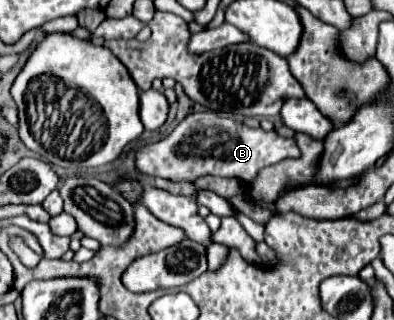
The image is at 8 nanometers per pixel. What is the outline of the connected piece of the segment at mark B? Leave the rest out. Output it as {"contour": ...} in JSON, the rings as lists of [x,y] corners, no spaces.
{"contour":[[[195,112],[179,122],[167,138],[141,146],[135,154],[135,166],[145,176],[171,182],[195,182],[201,176],[223,176],[251,184],[261,168],[299,156],[301,152],[295,138],[283,138],[275,130],[265,132],[261,128],[247,128],[237,120],[221,118],[215,112]]]}

